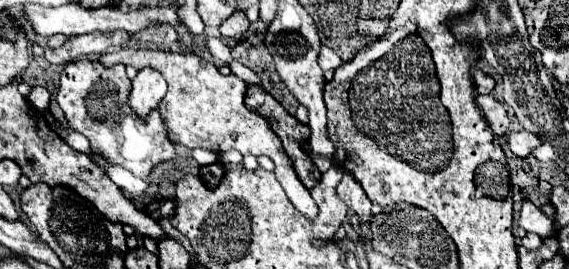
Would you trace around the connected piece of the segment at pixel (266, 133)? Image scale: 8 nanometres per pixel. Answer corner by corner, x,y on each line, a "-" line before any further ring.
119,48
109,54
103,54
99,62
105,68
115,64
135,66
137,70
155,68
167,80
167,94
159,106
159,114
167,128
167,136
173,144
181,144
187,148
207,148
211,152
227,152
239,150
243,156
265,154
275,162
275,174
279,184
283,186
291,204
303,212
307,218
315,218
317,206
305,186
301,186
299,178
295,178
295,170
291,170
291,160
283,150
279,136
271,130
267,118
249,110
245,106
247,84
239,80
235,74
223,76
215,64
199,58
197,54
177,54
163,50
135,50
135,48

